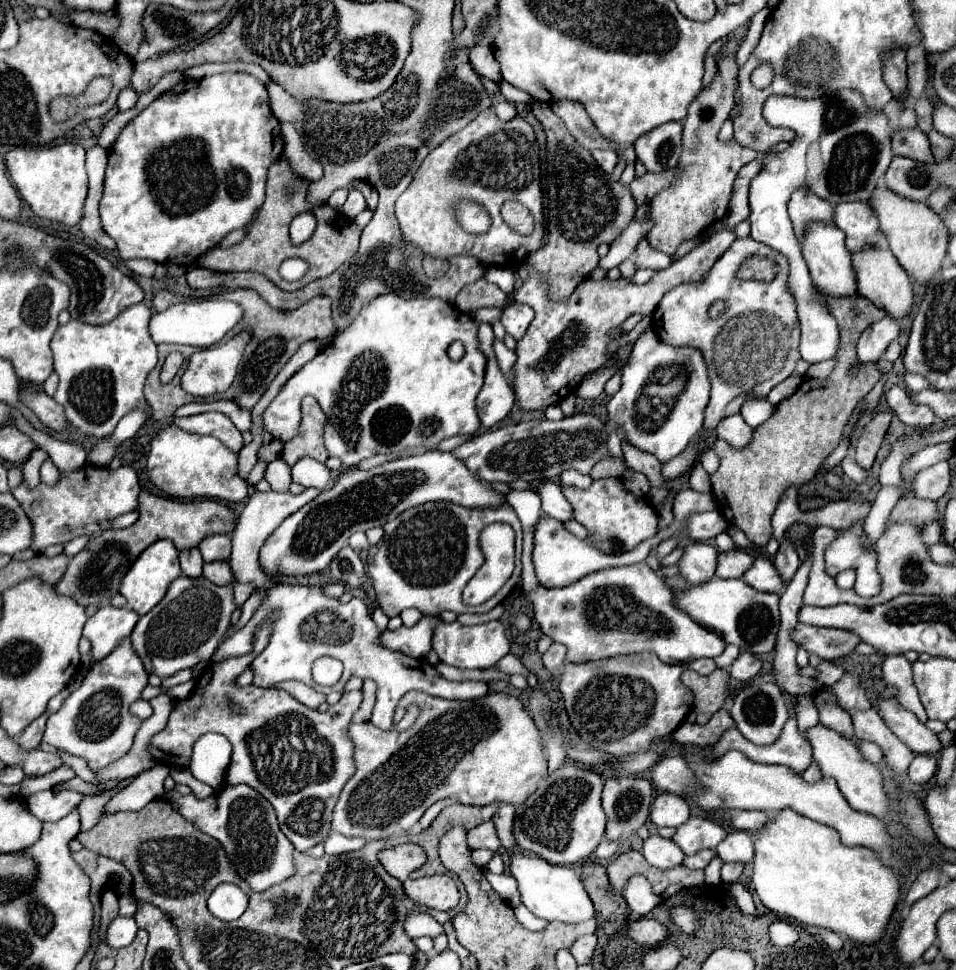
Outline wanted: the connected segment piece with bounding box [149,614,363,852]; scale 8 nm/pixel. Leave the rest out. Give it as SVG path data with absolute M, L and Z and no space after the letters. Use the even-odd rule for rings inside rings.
M271 614L257 627L254 650L250 654L211 662L205 668L193 694L175 702L167 726L151 738L149 752L161 764L189 766L191 748L197 736L207 732L223 734L233 746L227 784L243 782L265 796L277 812L281 832L299 852L305 852L327 838L337 796L355 772L353 744L347 738L347 728L363 700L363 692L345 692L335 706L329 706L327 712L319 712L299 704L285 690L237 686L237 676L267 646L274 622L275 616ZM231 706L239 706L241 712L233 712Z

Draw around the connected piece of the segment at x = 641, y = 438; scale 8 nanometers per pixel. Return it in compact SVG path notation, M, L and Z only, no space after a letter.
M647 326L627 356L621 368L621 378L623 384L609 400L607 410L609 420L623 428L625 438L633 446L653 452L657 460L667 462L681 454L703 430L703 414L709 402L711 382L699 350L669 346L651 326Z

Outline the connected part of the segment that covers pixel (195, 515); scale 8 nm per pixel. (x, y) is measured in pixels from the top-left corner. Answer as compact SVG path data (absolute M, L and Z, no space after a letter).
M141 490L137 512L139 518L133 526L125 530L105 530L97 534L95 538L91 538L83 552L69 560L65 576L57 582L57 590L61 594L75 598L83 606L105 606L109 604L111 596L117 594L121 578L129 572L137 556L155 540L169 538L179 550L185 550L197 546L205 536L209 536L209 532L231 534L235 530L235 514L215 500L181 502L173 498L159 498L155 494L149 494L147 490Z

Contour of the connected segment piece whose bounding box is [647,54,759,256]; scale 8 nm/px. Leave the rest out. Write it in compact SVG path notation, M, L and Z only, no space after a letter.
M725 54L723 62L717 66L713 82L703 88L697 98L687 108L687 118L683 120L683 150L677 162L677 176L671 186L661 190L651 202L651 222L653 228L647 232L647 242L665 252L673 254L683 240L699 236L713 222L721 220L727 212L733 180L741 166L759 158L757 152L749 148L741 148L735 140L729 144L721 144L717 140L717 132L723 122L729 118L735 106L735 88L737 88L737 60L735 56Z

